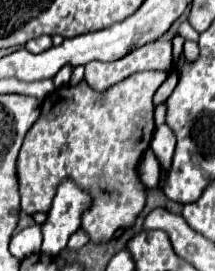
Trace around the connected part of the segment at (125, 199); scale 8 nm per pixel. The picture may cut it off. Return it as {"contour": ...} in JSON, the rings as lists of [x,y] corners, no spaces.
{"contour":[[[144,70],[106,88],[106,92],[98,92],[90,88],[86,80],[80,80],[76,86],[74,84],[62,86],[54,94],[44,98],[42,114],[34,122],[34,126],[28,130],[24,144],[20,148],[20,154],[18,154],[18,164],[16,164],[22,210],[28,214],[48,212],[60,182],[74,180],[82,190],[86,190],[92,196],[92,204],[82,214],[82,228],[88,232],[94,244],[108,242],[118,228],[132,226],[146,202],[146,190],[138,178],[136,166],[138,166],[142,152],[150,146],[150,140],[154,134],[152,96],[164,80],[166,80],[166,72]]]}

